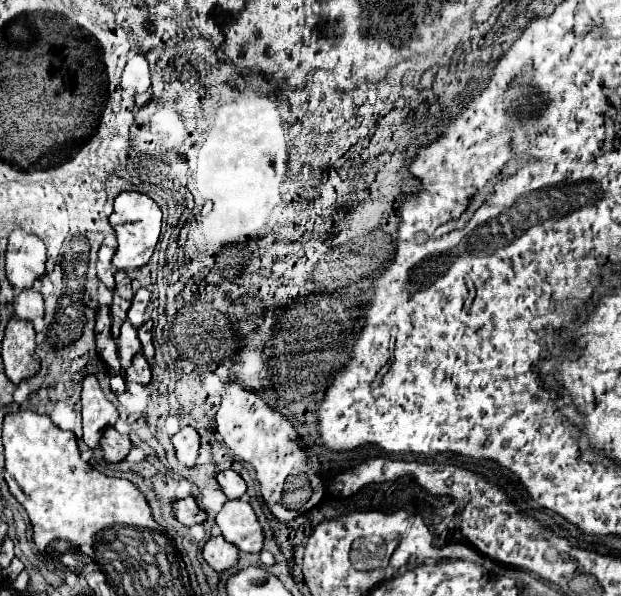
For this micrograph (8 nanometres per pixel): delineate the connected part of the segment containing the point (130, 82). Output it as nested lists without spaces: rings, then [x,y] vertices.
[[[133,55],[127,61],[123,79],[121,79],[121,87],[131,89],[133,93],[145,93],[151,87],[149,67],[147,67],[147,59],[143,55]]]

